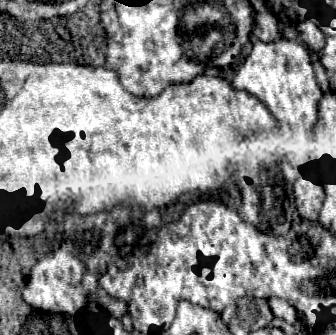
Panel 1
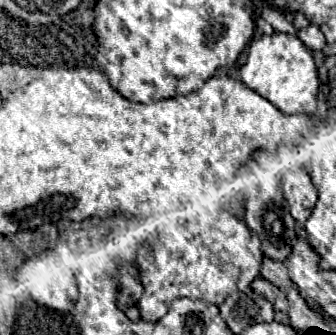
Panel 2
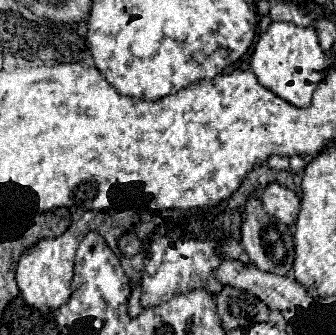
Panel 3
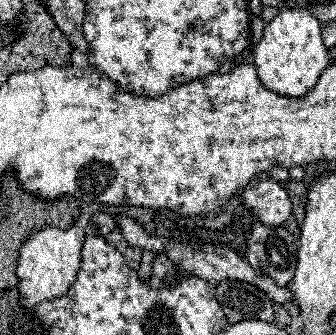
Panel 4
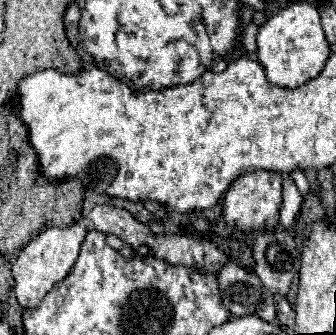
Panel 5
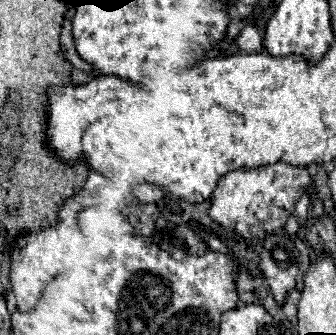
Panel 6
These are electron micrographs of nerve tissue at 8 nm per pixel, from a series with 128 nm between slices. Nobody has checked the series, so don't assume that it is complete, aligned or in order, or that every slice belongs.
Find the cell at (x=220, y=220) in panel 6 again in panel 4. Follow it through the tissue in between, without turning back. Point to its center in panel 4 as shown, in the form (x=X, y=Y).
(x=267, y=200)

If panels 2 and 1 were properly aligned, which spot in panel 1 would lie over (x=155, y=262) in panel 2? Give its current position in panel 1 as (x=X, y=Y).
(x=157, y=264)

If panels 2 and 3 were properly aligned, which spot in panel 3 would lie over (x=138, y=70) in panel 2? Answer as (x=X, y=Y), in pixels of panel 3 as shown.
(x=145, y=66)

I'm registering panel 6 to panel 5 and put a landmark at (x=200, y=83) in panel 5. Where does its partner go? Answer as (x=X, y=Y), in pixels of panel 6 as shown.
(x=203, y=76)

